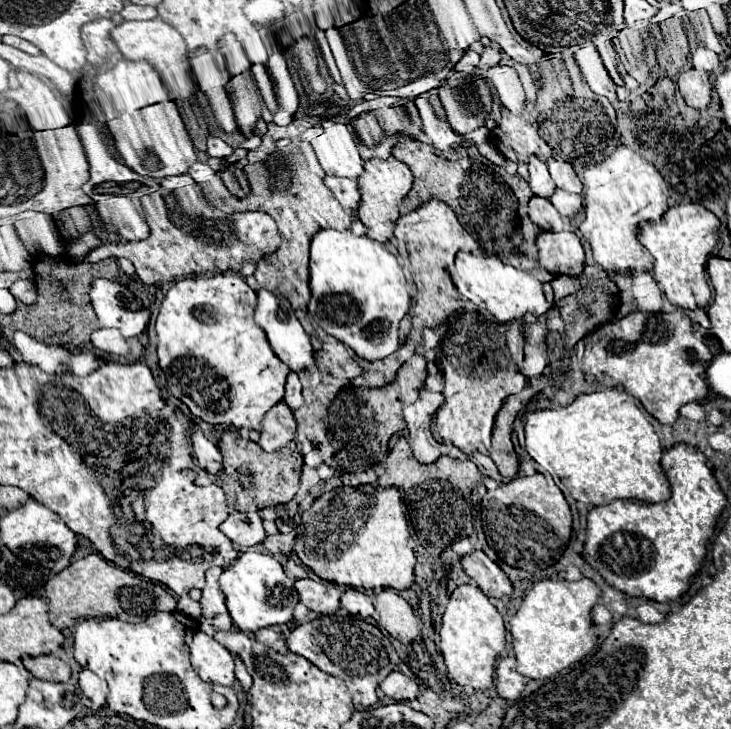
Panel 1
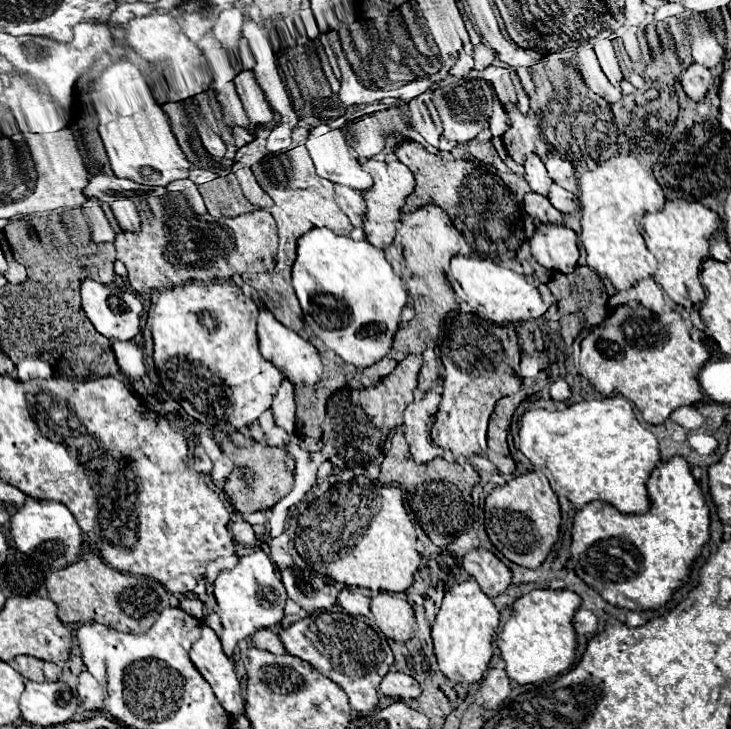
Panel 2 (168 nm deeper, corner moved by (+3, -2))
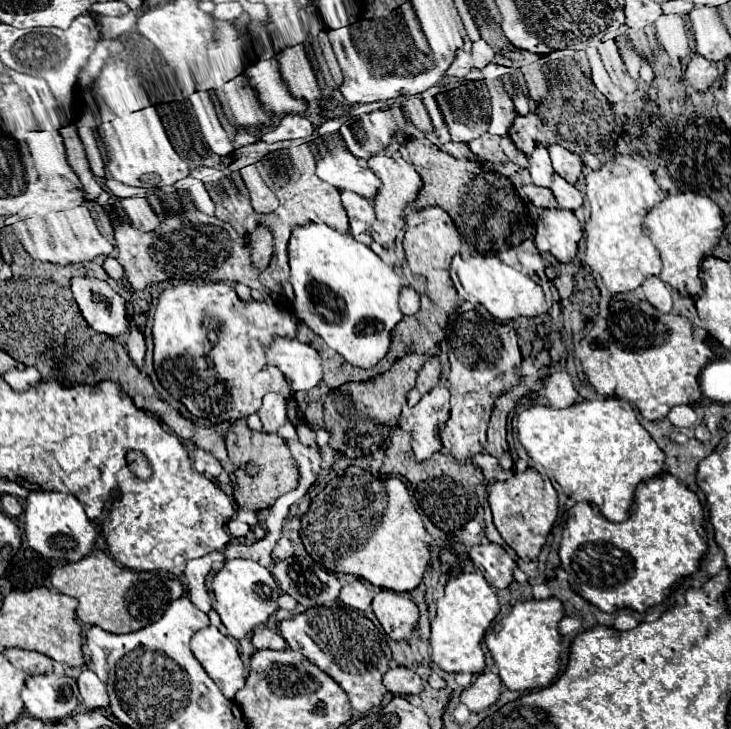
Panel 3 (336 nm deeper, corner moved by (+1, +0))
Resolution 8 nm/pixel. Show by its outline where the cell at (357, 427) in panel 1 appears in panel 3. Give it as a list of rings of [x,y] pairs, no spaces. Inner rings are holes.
[[[409,353],[403,359],[395,361],[395,365],[387,373],[383,373],[383,377],[375,377],[375,381],[371,379],[363,383],[345,383],[329,391],[325,399],[325,429],[331,435],[329,447],[349,459],[357,459],[369,455],[373,443],[381,445],[389,437],[389,433],[373,433],[373,429],[377,429],[379,425],[395,427],[399,423],[407,395],[415,387],[417,373],[425,361],[424,356]]]

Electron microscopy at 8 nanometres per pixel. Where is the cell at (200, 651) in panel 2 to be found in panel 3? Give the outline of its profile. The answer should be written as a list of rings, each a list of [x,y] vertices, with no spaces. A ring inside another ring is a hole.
[[[209,625],[193,635],[191,651],[221,693],[233,701],[233,695],[245,685],[245,667],[237,647],[217,627]]]

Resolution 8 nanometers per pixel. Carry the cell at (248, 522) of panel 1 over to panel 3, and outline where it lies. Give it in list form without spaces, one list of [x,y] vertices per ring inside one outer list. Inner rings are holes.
[[[231,519],[231,521],[227,523],[227,529],[229,529],[229,533],[231,533],[233,537],[245,537],[245,535],[251,531],[249,525],[243,523],[243,521],[239,521],[239,519]]]

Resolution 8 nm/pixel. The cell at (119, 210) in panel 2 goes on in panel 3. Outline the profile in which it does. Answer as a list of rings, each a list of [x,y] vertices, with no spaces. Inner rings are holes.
[[[137,197],[123,199],[121,207],[127,213],[129,223],[135,229],[141,229],[141,231],[155,231],[157,229],[159,217],[155,215],[155,211],[151,209],[151,205],[149,205],[147,199],[137,199]]]

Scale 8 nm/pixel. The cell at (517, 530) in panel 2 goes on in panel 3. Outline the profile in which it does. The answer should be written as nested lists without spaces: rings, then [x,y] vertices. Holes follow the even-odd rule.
[[[529,467],[525,473],[515,473],[507,481],[497,481],[489,489],[489,505],[493,511],[493,523],[505,543],[523,559],[533,561],[541,553],[551,527],[557,519],[557,491],[549,479]]]

